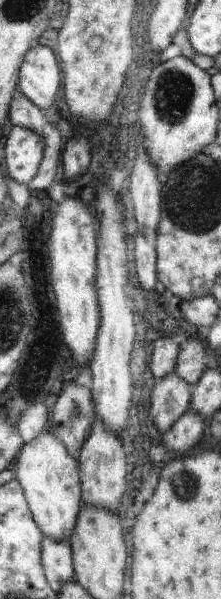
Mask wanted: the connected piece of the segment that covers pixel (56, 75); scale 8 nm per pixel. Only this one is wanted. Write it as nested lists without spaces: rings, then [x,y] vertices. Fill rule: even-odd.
[[[36,43],[23,57],[17,89],[33,105],[46,111],[62,86],[59,66],[51,48]]]

